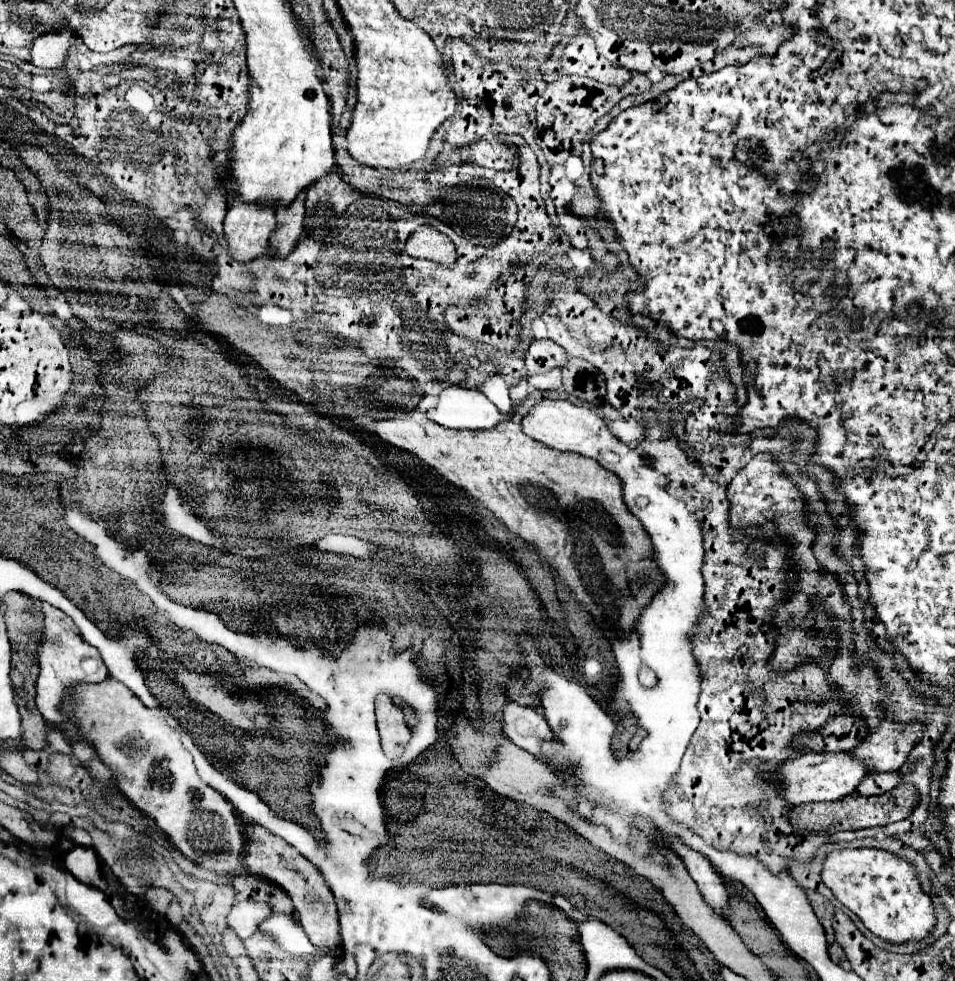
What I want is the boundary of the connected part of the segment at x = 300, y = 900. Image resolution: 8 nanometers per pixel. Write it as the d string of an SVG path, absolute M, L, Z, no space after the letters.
M257 832L257 836L247 836L247 844L249 844L249 852L245 852L245 870L255 876L257 874L265 876L267 880L281 886L293 900L293 904L299 912L301 926L303 926L305 934L309 936L309 940L317 948L321 948L321 954L339 956L341 954L339 952L341 934L339 934L337 904L335 904L333 892L325 884L321 872L309 860L305 860L301 854L297 854L295 848L291 848L283 840L277 840L277 836L269 836L269 832Z

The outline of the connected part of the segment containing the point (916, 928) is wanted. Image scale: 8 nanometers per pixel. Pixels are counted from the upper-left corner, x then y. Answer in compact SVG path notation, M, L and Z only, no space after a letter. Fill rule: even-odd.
M879 848L833 850L823 862L821 878L833 896L859 916L867 930L891 944L921 942L937 922L931 896L921 890L915 866Z

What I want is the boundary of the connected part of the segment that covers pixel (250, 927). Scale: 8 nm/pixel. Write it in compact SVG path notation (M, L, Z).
M237 902L229 916L227 916L227 926L239 936L239 938L249 938L255 934L255 928L271 916L269 904L257 904L257 902Z

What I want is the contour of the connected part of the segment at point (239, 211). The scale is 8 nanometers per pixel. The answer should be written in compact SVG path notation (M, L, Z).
M229 194L227 198L229 210L225 216L225 238L229 246L229 256L237 262L251 262L269 252L269 236L275 228L275 212L269 206L253 206L243 204L237 194Z

